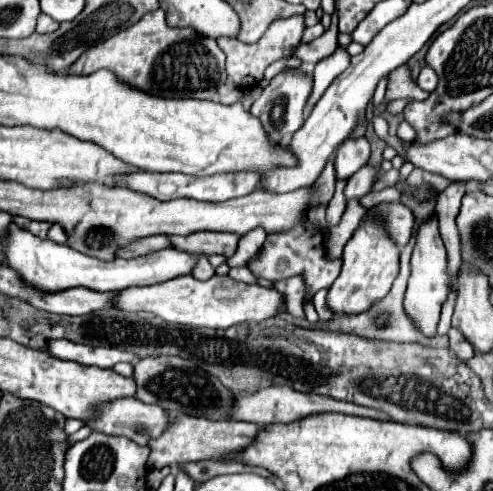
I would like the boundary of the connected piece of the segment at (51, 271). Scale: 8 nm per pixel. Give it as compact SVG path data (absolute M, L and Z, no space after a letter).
M8 226L8 234L2 238L4 254L8 260L8 266L18 270L24 278L24 282L32 282L32 286L40 286L40 290L68 290L74 286L84 286L96 292L118 292L130 286L150 286L158 282L166 282L176 276L188 276L192 274L196 266L196 256L188 252L178 252L174 248L164 248L140 258L132 260L98 260L88 258L84 254L78 254L78 250L72 250L70 246L56 244L48 238L38 238L30 234L28 230L20 230L18 226Z

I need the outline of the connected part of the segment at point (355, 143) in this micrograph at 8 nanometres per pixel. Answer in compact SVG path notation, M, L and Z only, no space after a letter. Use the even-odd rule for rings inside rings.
M366 138L358 140L346 140L338 152L336 152L336 178L348 180L352 174L356 174L362 166L368 164L370 158L370 144Z

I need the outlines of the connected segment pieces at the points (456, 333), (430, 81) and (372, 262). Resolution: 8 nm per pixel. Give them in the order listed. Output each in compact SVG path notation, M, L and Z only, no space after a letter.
M450 328L448 338L450 338L450 350L452 350L452 354L454 354L458 360L470 360L470 358L474 356L472 344L464 338L464 334L462 334L460 330Z
M424 66L416 84L422 88L422 90L428 90L428 92L434 92L436 90L436 84L438 84L438 76L436 72L430 68L430 66Z
M370 218L362 226L358 226L358 230L352 234L350 242L344 248L342 272L328 290L328 306L332 308L332 312L350 316L368 310L374 300L382 300L390 292L390 286L398 276L398 256L400 248L388 236L380 218Z

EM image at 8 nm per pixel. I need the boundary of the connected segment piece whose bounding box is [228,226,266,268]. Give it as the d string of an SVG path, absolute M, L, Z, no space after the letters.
M258 226L256 230L250 230L248 234L244 234L244 236L240 238L240 242L238 242L236 252L228 258L228 266L230 266L230 268L246 266L248 260L250 260L252 256L256 256L256 252L258 252L260 246L264 244L264 240L266 240L266 232L264 232L264 228L260 228L260 226Z

